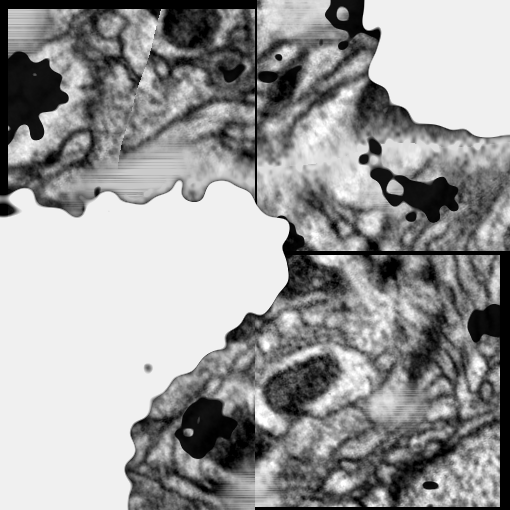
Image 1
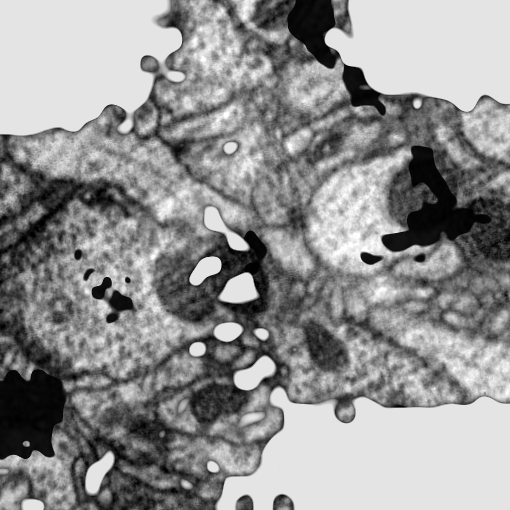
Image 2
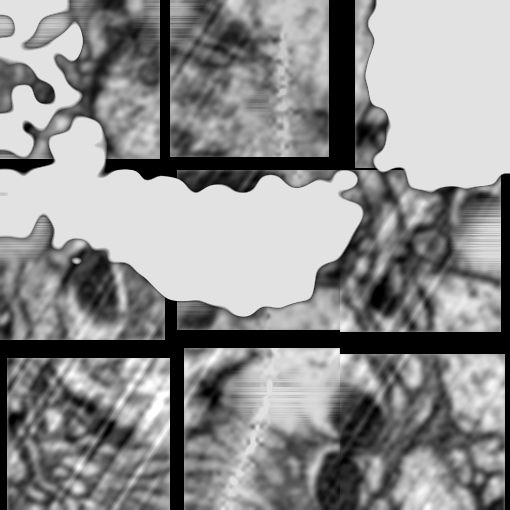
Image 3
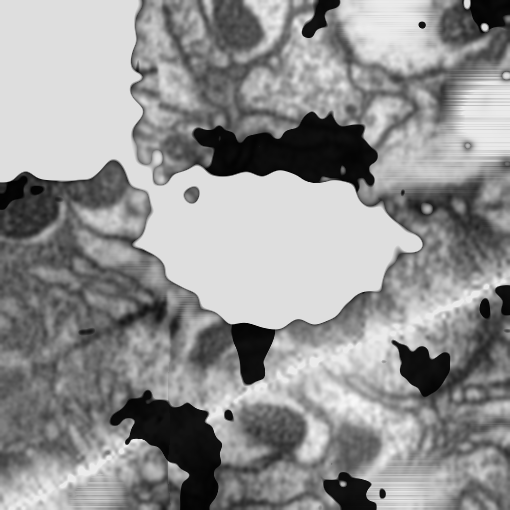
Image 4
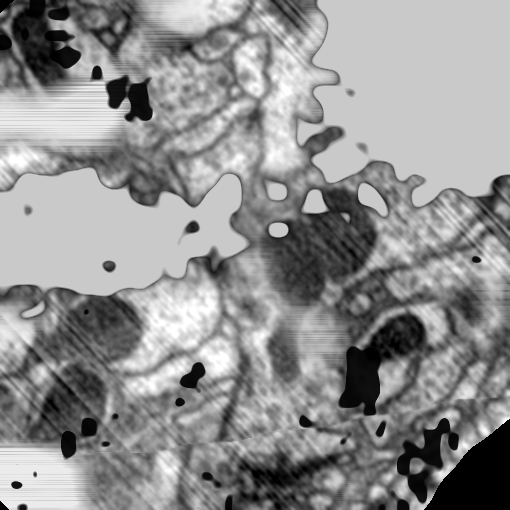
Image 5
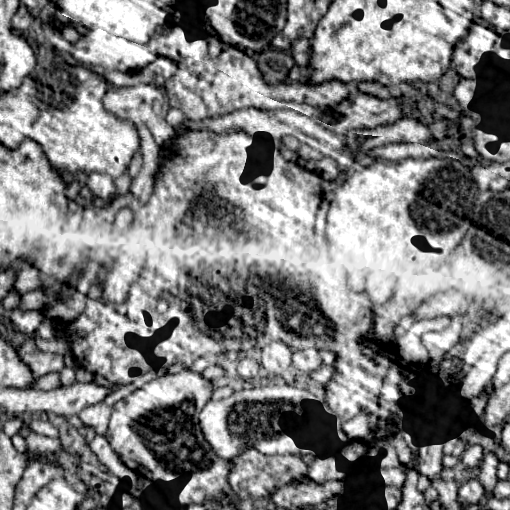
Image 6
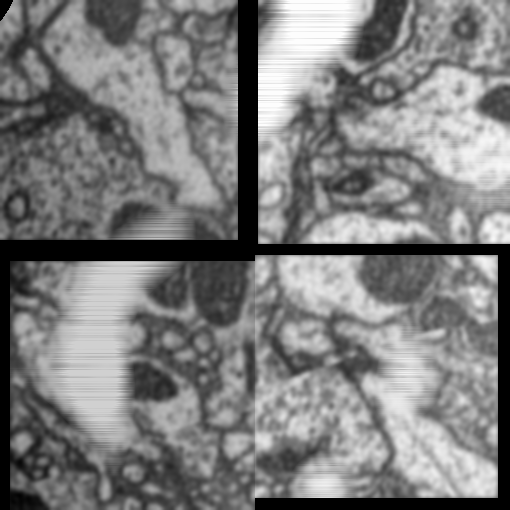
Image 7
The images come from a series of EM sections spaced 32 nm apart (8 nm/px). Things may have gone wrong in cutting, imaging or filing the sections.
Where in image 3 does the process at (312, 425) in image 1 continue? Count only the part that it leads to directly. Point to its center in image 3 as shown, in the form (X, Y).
(40, 284)

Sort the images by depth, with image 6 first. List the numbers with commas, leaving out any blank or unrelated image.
6, 1, 3, 4, 5, 7, 2

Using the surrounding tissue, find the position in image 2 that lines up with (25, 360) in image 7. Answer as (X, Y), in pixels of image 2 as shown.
(102, 436)

